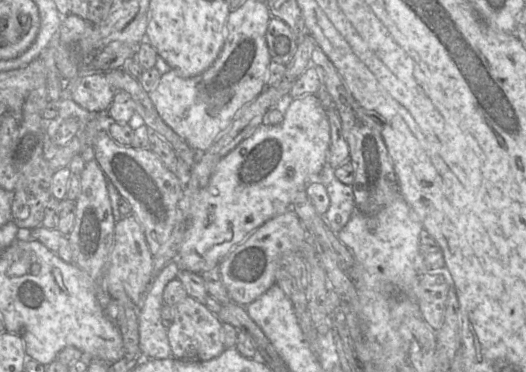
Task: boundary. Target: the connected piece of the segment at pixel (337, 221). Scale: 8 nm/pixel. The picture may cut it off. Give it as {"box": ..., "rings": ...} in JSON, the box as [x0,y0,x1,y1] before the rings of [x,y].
{"box":[320,178,356,234],"rings":[[[332,178],[326,185],[326,190],[330,205],[327,212],[320,216],[323,217],[330,229],[337,234],[356,210],[353,189],[351,185],[346,185],[337,178]]]}

